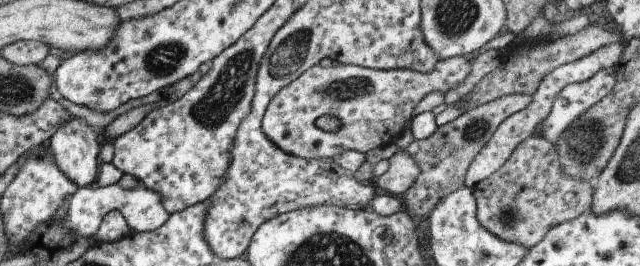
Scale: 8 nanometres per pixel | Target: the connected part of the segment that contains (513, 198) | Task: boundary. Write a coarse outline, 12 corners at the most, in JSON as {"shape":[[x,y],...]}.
{"shape":[[548,139],[473,185],[480,225],[532,249],[591,211]]}

